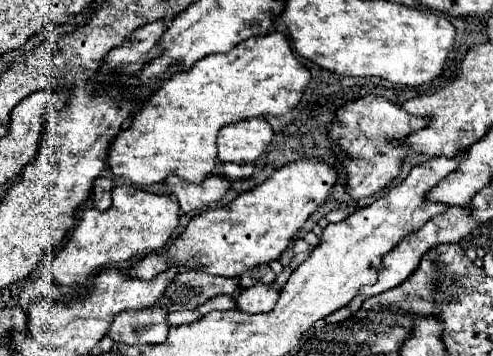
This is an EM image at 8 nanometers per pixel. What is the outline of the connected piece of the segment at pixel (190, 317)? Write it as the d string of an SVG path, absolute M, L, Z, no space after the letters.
M173 311L173 313L169 313L169 323L173 323L173 325L193 323L199 319L201 319L201 315L197 311Z

